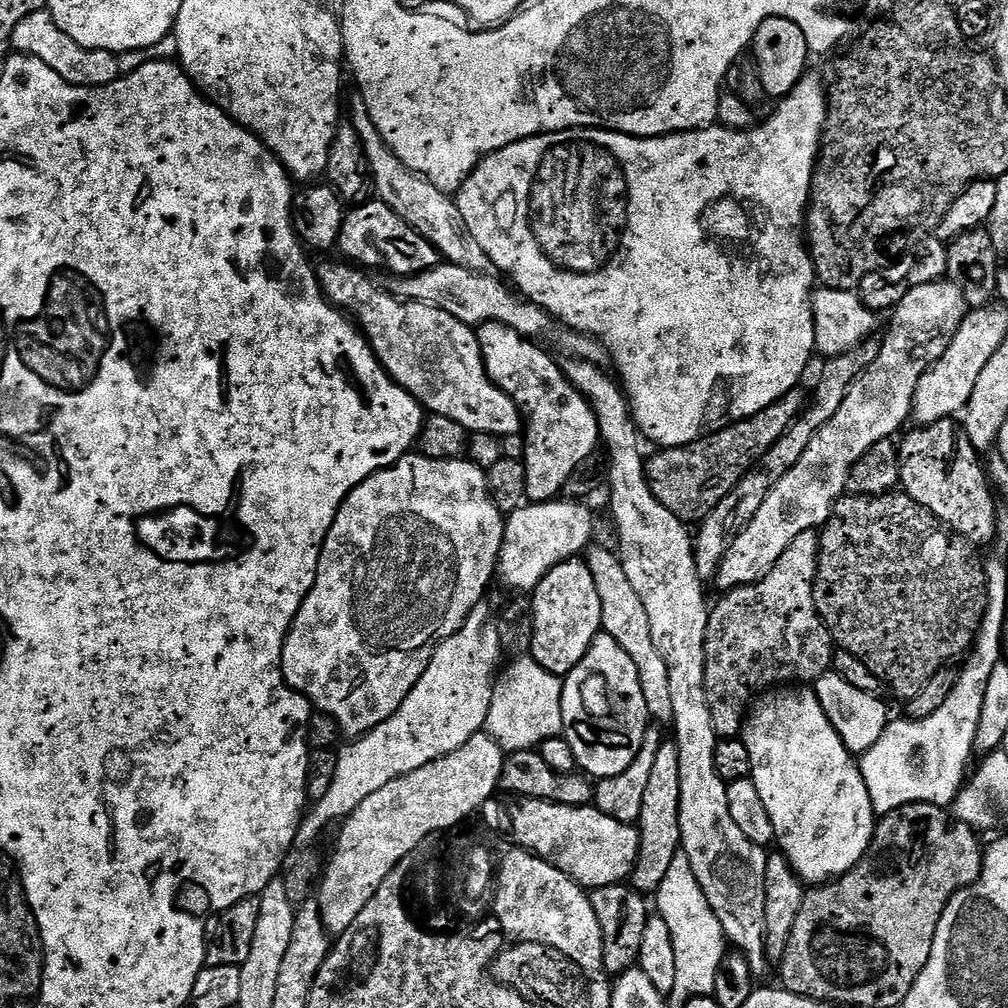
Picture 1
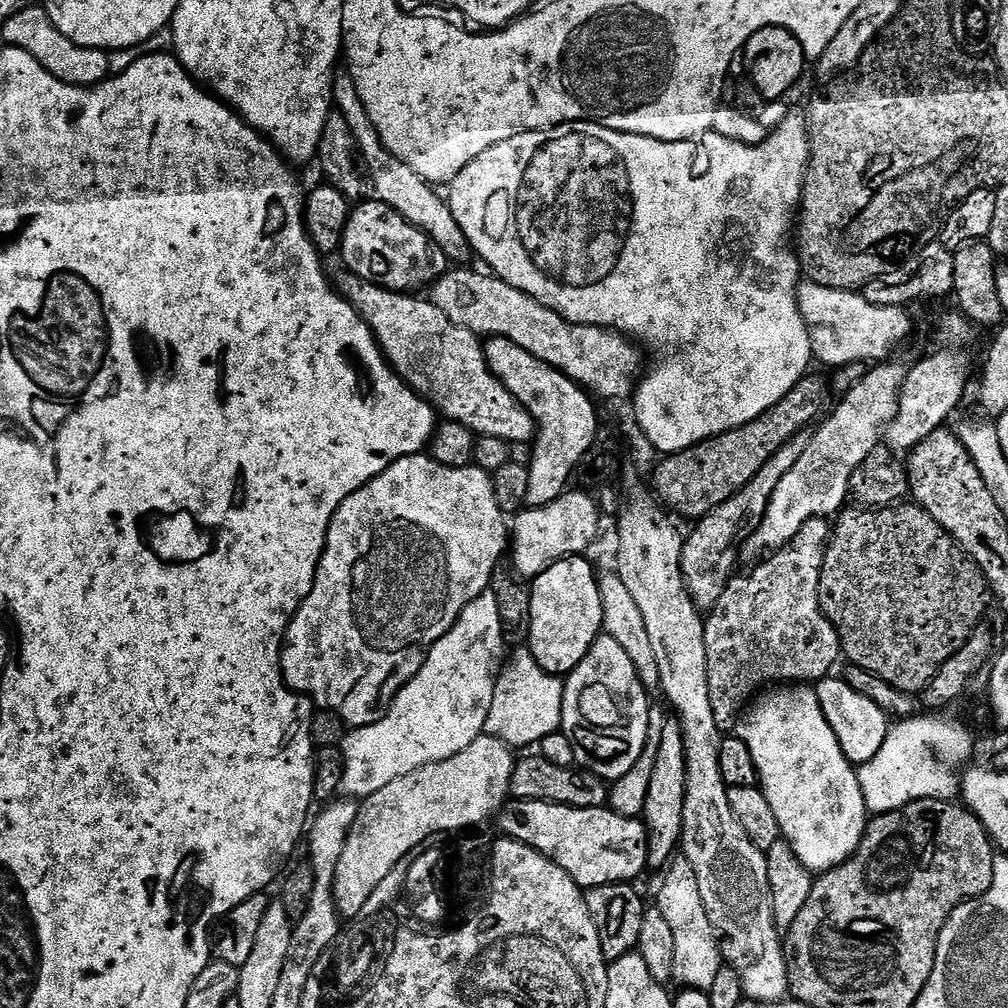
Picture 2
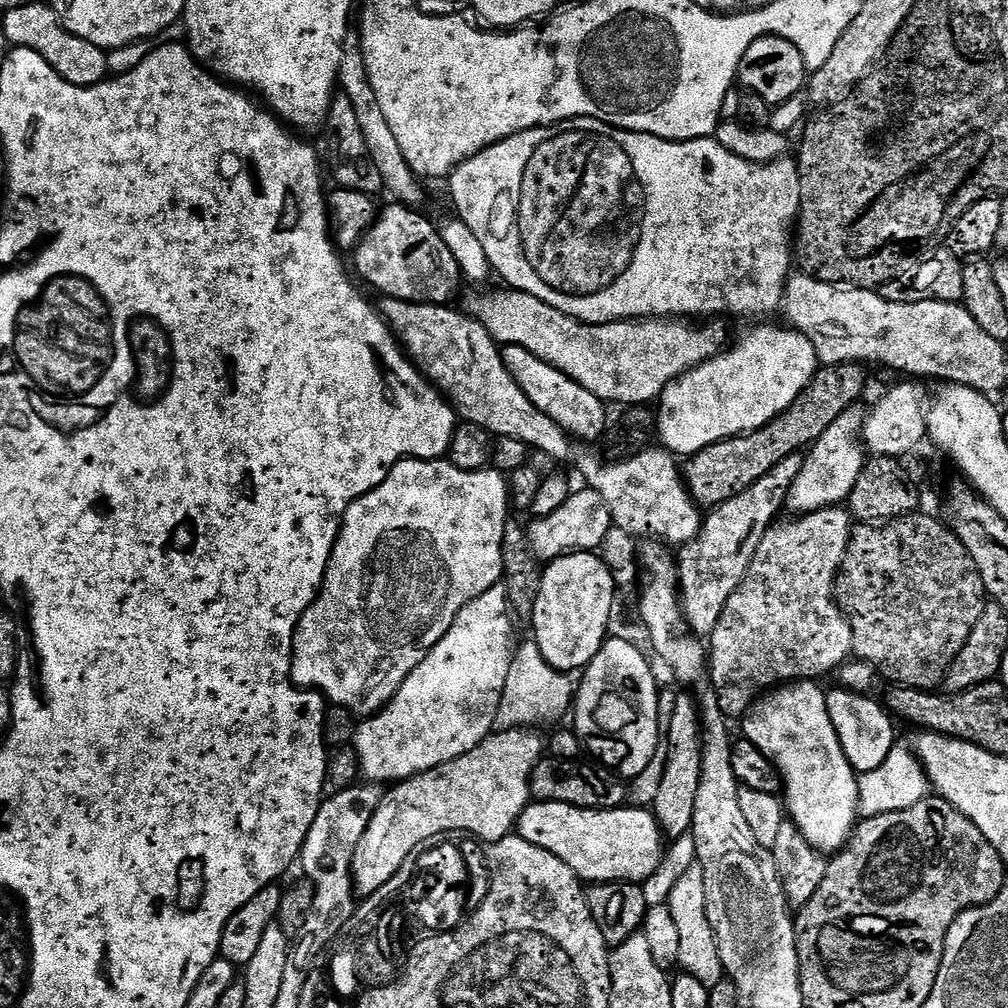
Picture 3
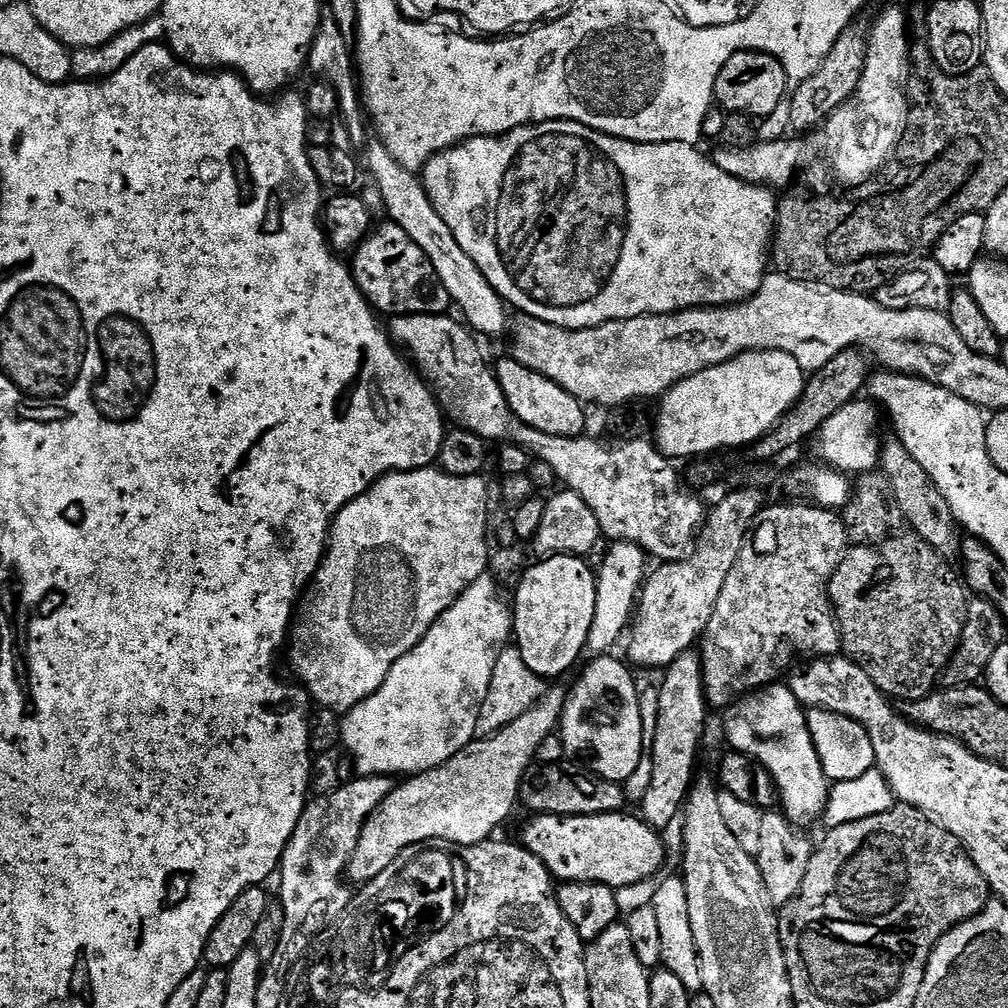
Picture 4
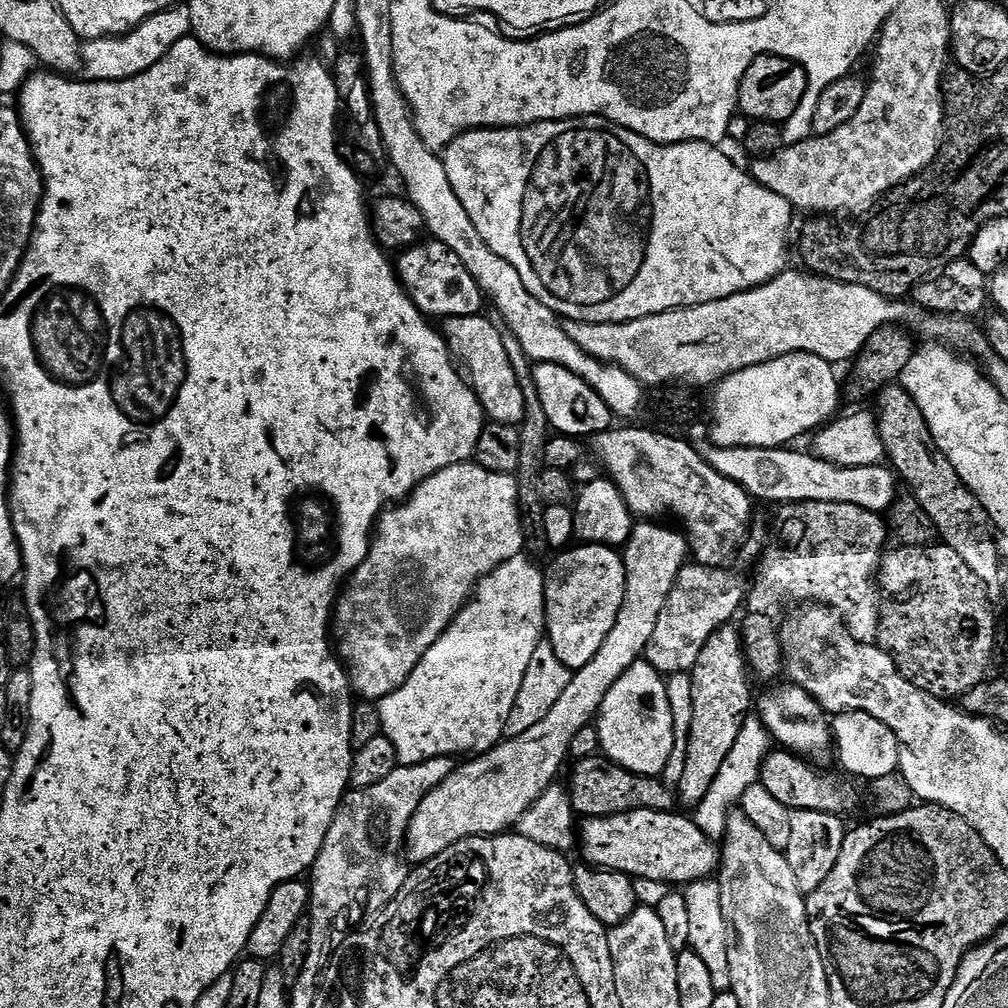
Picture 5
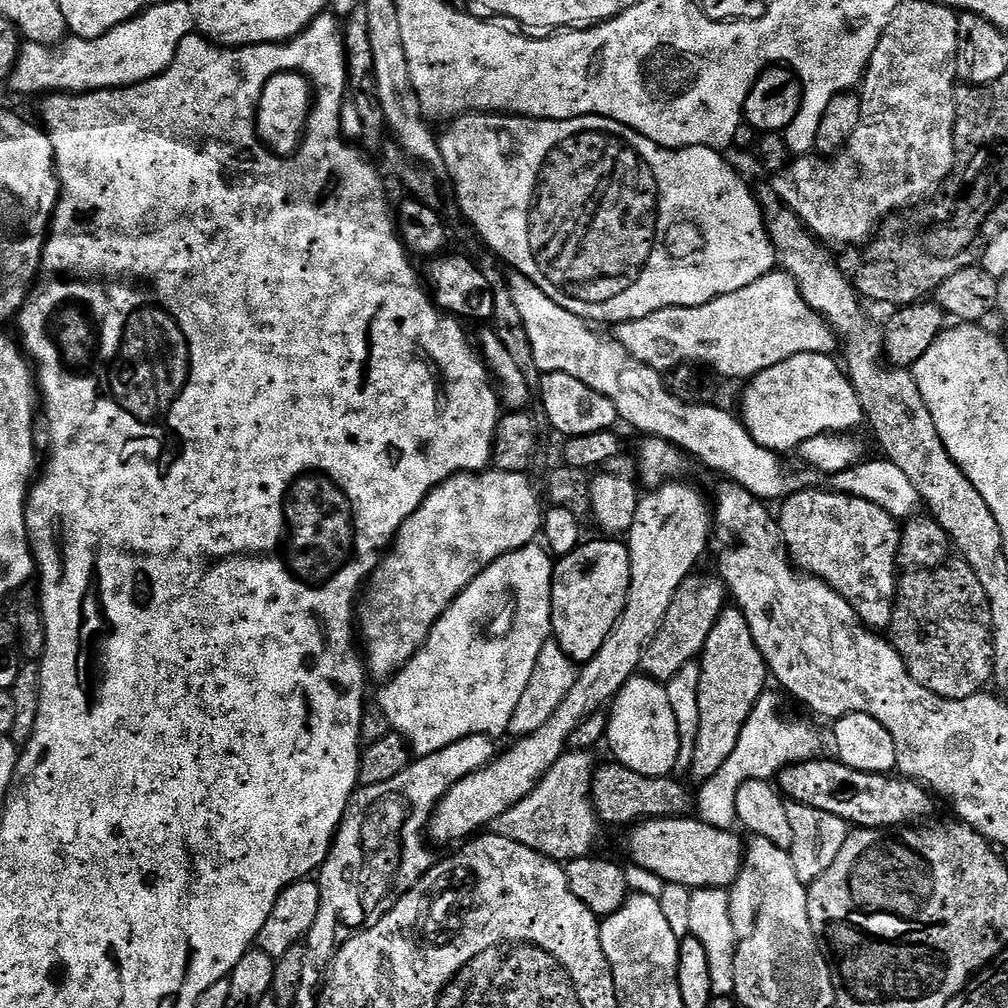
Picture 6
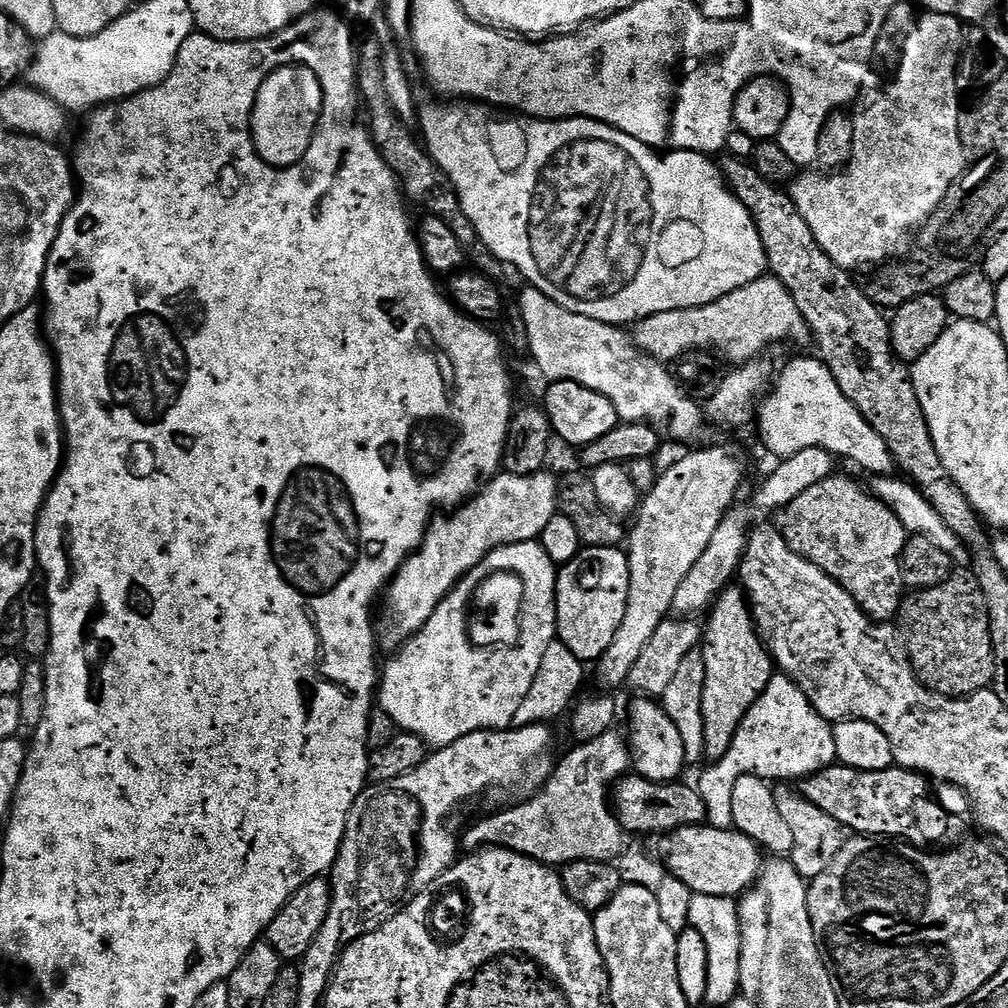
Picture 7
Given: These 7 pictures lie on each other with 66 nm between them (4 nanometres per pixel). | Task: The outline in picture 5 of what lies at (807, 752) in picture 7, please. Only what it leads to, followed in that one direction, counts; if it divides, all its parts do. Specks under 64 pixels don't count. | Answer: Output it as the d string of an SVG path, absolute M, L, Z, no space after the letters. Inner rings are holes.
M749 718L744 721L742 730L738 734L738 742L734 742L734 750L730 750L726 762L722 762L722 770L718 770L718 778L710 782L710 790L706 790L706 798L694 806L696 821L694 827L702 830L711 840L723 841L726 834L726 822L734 809L739 805L740 799L761 779L760 767L768 756L770 737L764 728L764 723L758 718Z

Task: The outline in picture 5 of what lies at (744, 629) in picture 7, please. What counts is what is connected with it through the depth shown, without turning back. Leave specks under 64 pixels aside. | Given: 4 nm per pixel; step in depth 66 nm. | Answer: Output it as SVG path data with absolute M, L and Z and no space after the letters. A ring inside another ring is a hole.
M725 626L710 634L710 642L702 646L702 654L698 654L698 662L694 662L690 675L694 686L694 718L690 722L688 749L681 767L684 769L680 772L678 800L681 805L695 806L706 798L710 782L718 778L722 762L726 762L730 750L734 750L734 742L738 742L744 721L749 719L751 712L748 711L754 708L753 681L748 660L744 657L741 629Z

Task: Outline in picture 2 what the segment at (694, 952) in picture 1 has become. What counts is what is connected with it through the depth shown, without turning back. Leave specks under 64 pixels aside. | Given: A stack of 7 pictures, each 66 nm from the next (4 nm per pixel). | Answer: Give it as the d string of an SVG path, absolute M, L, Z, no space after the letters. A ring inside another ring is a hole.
M688 858L671 861L670 867L663 873L664 885L661 886L654 904L662 910L666 922L670 922L670 930L674 930L676 961L672 980L684 984L680 986L685 989L697 988L699 992L708 992L710 986L714 986L714 978L722 967L722 957L717 937L713 935L712 921L705 908L702 880L700 876L696 877L696 868L692 863Z

